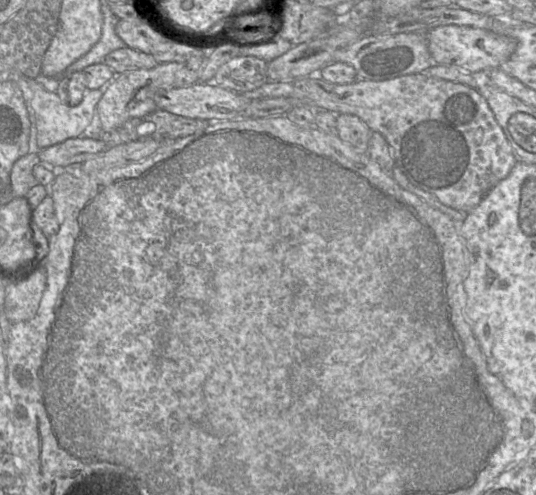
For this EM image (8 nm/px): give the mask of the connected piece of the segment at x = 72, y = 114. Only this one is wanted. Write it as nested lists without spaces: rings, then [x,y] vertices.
[[[24,77],[28,79],[28,86],[33,93],[31,105],[36,115],[37,144],[39,148],[44,149],[68,139],[81,137],[97,113],[97,105],[103,96],[103,89],[87,89],[80,104],[69,106],[61,101],[56,92],[47,90],[38,80]]]

